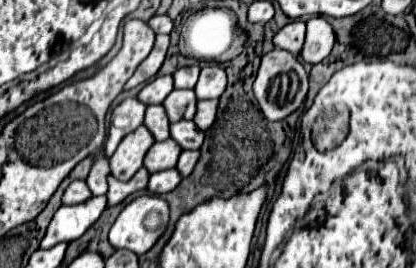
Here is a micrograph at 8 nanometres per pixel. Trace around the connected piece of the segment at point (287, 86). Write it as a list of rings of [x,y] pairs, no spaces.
[[[275,48],[261,58],[261,66],[259,66],[257,80],[253,84],[253,92],[267,120],[283,120],[289,114],[293,114],[303,104],[307,90],[309,90],[307,72],[293,54],[289,54],[287,50]]]

